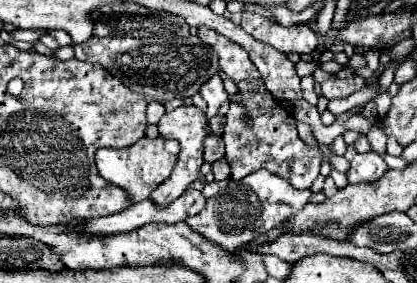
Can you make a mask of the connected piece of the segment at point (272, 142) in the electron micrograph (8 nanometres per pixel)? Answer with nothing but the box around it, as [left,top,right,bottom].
[197,26,321,188]

